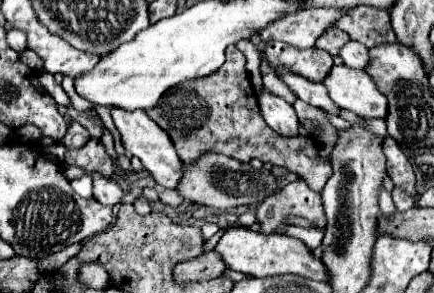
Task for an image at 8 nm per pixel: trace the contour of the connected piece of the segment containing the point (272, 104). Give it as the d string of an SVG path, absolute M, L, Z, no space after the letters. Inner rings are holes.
M262 92L258 96L258 104L260 104L260 112L266 120L266 124L278 132L280 136L298 136L298 116L296 110L292 108L292 104L288 104L286 100L272 96L268 92Z

